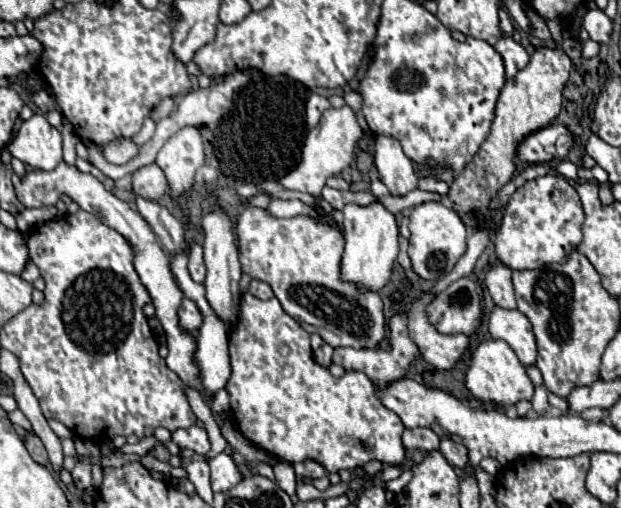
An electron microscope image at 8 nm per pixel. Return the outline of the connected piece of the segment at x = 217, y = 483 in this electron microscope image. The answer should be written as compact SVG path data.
M219 453L213 459L209 459L209 467L211 467L213 491L227 491L243 479L237 465L233 463L233 459L227 453Z

